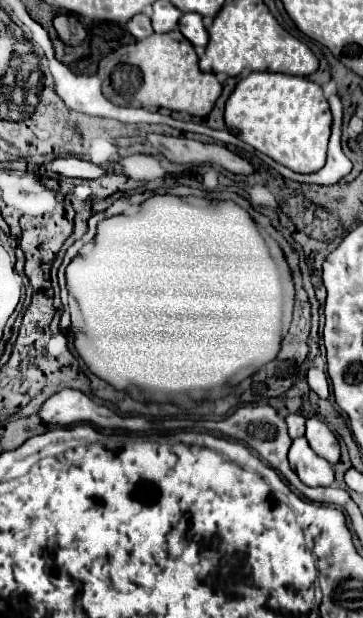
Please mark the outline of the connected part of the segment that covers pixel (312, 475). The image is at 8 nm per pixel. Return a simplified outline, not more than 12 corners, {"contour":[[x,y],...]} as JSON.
{"contour":[[305,437],[293,441],[289,463],[309,487],[331,487],[329,461]]}

